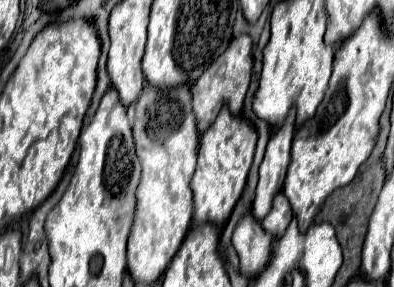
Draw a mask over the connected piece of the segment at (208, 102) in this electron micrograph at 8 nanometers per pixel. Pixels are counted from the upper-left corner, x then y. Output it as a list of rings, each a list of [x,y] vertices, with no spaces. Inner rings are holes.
[[[249,34],[233,38],[229,48],[219,56],[219,60],[215,60],[215,64],[211,64],[211,68],[207,68],[207,72],[203,72],[203,76],[191,86],[193,112],[195,112],[197,128],[201,134],[215,122],[215,118],[223,106],[229,106],[233,116],[241,114],[243,98],[245,98],[245,92],[251,82],[251,68],[253,68],[251,46],[253,46],[253,40]]]

